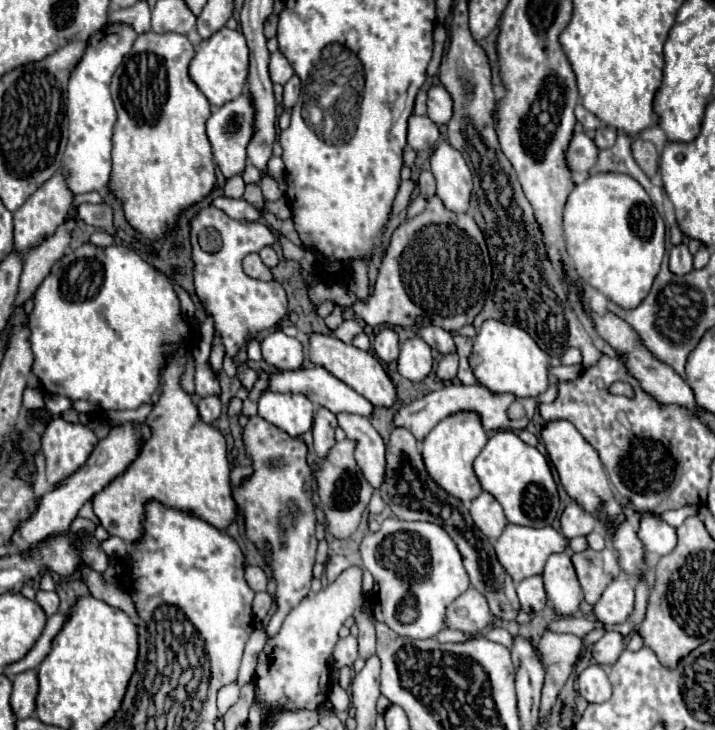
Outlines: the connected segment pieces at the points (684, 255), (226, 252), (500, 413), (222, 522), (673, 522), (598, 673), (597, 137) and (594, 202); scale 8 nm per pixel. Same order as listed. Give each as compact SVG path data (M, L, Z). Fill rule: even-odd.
M684 244L674 246L670 250L670 270L676 276L684 276L684 274L692 272L692 254L688 252L688 248Z
M208 206L198 214L196 220L192 220L192 254L194 254L194 284L196 294L206 308L206 312L214 320L214 330L218 338L222 340L226 354L224 354L224 372L232 378L236 376L236 362L234 356L238 350L246 344L248 338L258 336L260 332L268 332L280 324L280 320L286 316L286 292L278 282L262 282L252 280L242 270L242 258L250 252L258 252L264 246L272 246L276 236L270 232L268 226L260 222L242 224L232 218L228 218L222 210ZM204 228L214 228L222 236L222 248L214 254L204 252L198 244L196 232Z
M450 384L450 386L444 386L442 390L436 390L436 392L430 392L410 404L402 404L394 418L392 418L392 426L396 428L406 428L408 432L412 432L412 436L422 442L424 436L438 424L442 422L444 418L452 416L452 414L458 414L458 412L476 412L482 420L482 426L486 430L504 430L504 428L510 428L510 430L522 430L526 428L526 424L532 420L534 412L536 412L536 406L538 402L534 398L524 398L520 400L526 408L526 416L520 418L520 420L512 420L508 416L508 408L510 404L516 400L516 396L512 394L504 394L504 396L492 396L492 392L488 392L488 388L480 386L480 384L474 384L474 386L464 386L464 384Z
M184 344L184 346L176 348L168 356L166 366L160 372L162 394L160 394L158 402L154 404L152 412L144 420L144 424L150 428L150 436L142 442L136 460L126 468L126 472L120 474L118 478L114 478L106 488L102 488L98 494L92 496L92 510L94 510L96 518L100 520L100 524L106 528L106 532L110 536L120 536L128 544L140 540L142 504L144 504L144 500L150 500L150 498L156 498L162 504L176 506L180 510L190 510L192 514L196 514L198 518L206 520L208 524L220 528L220 530L226 530L228 524L236 516L236 502L230 496L232 488L230 488L230 464L228 464L228 458L226 458L226 440L224 440L224 436L220 434L220 430L216 426L206 424L200 418L196 402L180 386L180 376L184 374L188 358L190 358L190 344Z
M686 506L684 508L681 509L677 509L677 510L672 510L672 511L666 511L663 514L660 515L660 517L668 522L668 524L670 524L671 526L673 526L674 528L680 526L680 524L688 517L692 516L693 513L698 514L698 506L695 507L693 506Z
M594 664L578 674L578 694L588 702L606 702L610 698L612 686L602 666Z
M600 126L594 134L594 142L598 148L610 148L616 142L616 130L610 126Z
M600 172L574 186L564 206L564 242L568 258L582 280L622 308L636 308L650 288L664 258L664 222L646 190L628 174Z

